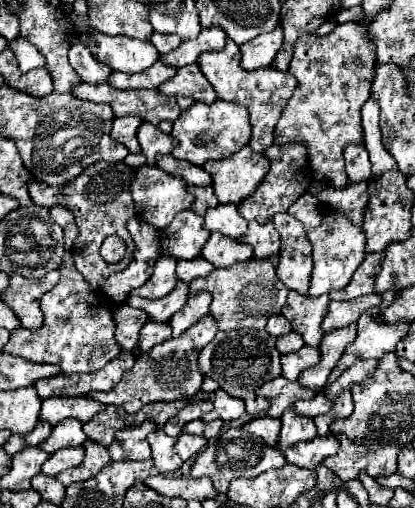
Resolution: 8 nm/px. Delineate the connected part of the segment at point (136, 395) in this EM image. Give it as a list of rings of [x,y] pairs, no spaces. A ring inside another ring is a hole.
[[[211,314],[203,316],[197,324],[193,324],[193,328],[185,330],[179,338],[165,340],[153,346],[153,350],[147,356],[139,356],[135,366],[127,372],[127,380],[121,380],[109,392],[91,392],[89,396],[101,404],[123,406],[131,414],[139,412],[145,404],[151,404],[151,402],[171,402],[181,398],[193,398],[203,384],[203,372],[197,366],[199,352],[215,338],[217,330],[219,328],[213,316]]]

